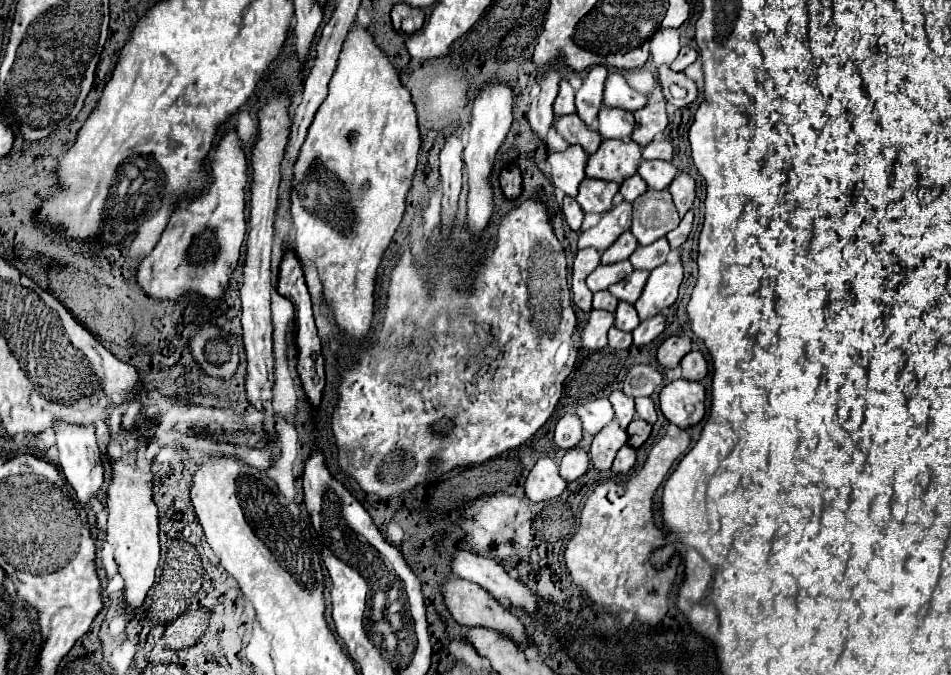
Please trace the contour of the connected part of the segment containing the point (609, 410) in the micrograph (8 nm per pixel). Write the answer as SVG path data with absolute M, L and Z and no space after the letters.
M598 398L592 402L586 402L578 408L578 416L582 420L584 432L598 434L608 422L614 418L614 408L610 406L608 398Z

